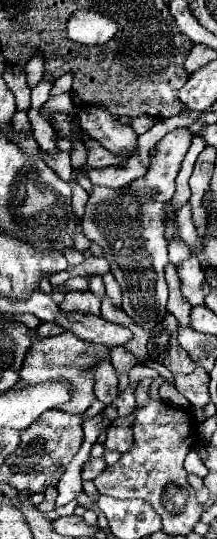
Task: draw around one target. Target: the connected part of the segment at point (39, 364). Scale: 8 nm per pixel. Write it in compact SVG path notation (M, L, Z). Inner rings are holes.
M29 330L29 334L31 334L31 346L29 346L27 356L23 360L17 388L35 386L35 384L41 384L41 382L65 378L71 386L71 400L67 404L57 406L57 410L69 412L69 414L83 414L91 406L91 402L95 400L91 370L95 368L95 364L99 362L101 356L105 358L109 354L109 348L83 342L77 336L73 336L71 332L63 332L59 336L47 336L47 338L39 338L37 330Z

